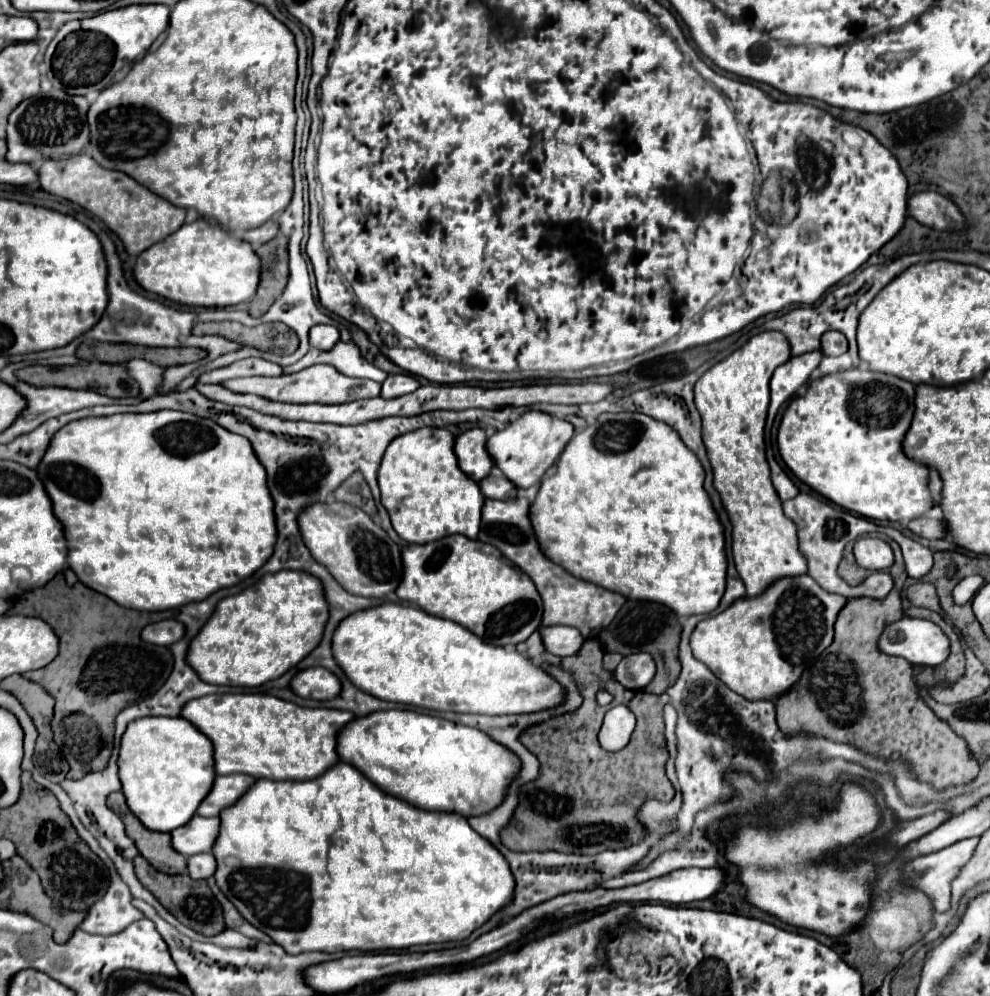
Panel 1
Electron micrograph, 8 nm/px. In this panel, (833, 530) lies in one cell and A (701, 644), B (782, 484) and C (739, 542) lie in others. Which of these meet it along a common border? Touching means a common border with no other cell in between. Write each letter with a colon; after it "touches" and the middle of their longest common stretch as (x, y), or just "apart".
A: touches (823, 586)
B: touches (790, 499)
C: touches (796, 536)

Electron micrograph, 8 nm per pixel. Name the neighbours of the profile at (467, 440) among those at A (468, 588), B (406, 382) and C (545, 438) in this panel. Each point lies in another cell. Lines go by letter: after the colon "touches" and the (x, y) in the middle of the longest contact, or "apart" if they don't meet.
A: apart
B: apart
C: touches (488, 453)

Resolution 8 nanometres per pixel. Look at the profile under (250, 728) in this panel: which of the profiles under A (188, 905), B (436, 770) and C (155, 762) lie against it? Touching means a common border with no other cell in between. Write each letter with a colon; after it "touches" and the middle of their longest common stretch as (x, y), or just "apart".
A: apart
B: touches (336, 738)
C: touches (204, 736)

